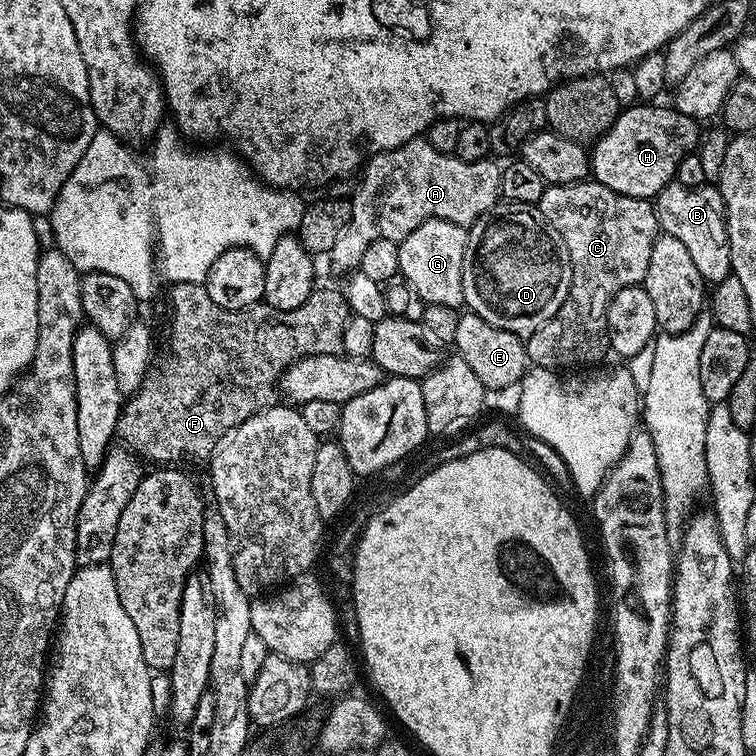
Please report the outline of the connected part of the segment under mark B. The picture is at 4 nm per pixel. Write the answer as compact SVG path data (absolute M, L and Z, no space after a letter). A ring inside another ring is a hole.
M676 182L658 198L663 223L669 233L690 246L690 254L698 258L698 266L703 265L708 272L712 272L712 280L719 282L741 271L740 255L736 253L736 240L729 225L729 209L715 185L702 187L701 191L691 191Z

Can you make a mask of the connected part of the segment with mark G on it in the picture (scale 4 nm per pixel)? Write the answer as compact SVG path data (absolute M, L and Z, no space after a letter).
M433 227L415 236L412 240L406 240L399 245L400 249L400 271L405 276L414 278L417 283L416 293L427 304L442 304L454 309L459 309L464 301L464 283L466 276L458 274L458 270L466 266L462 258L470 258L468 254L468 236L459 228Z

